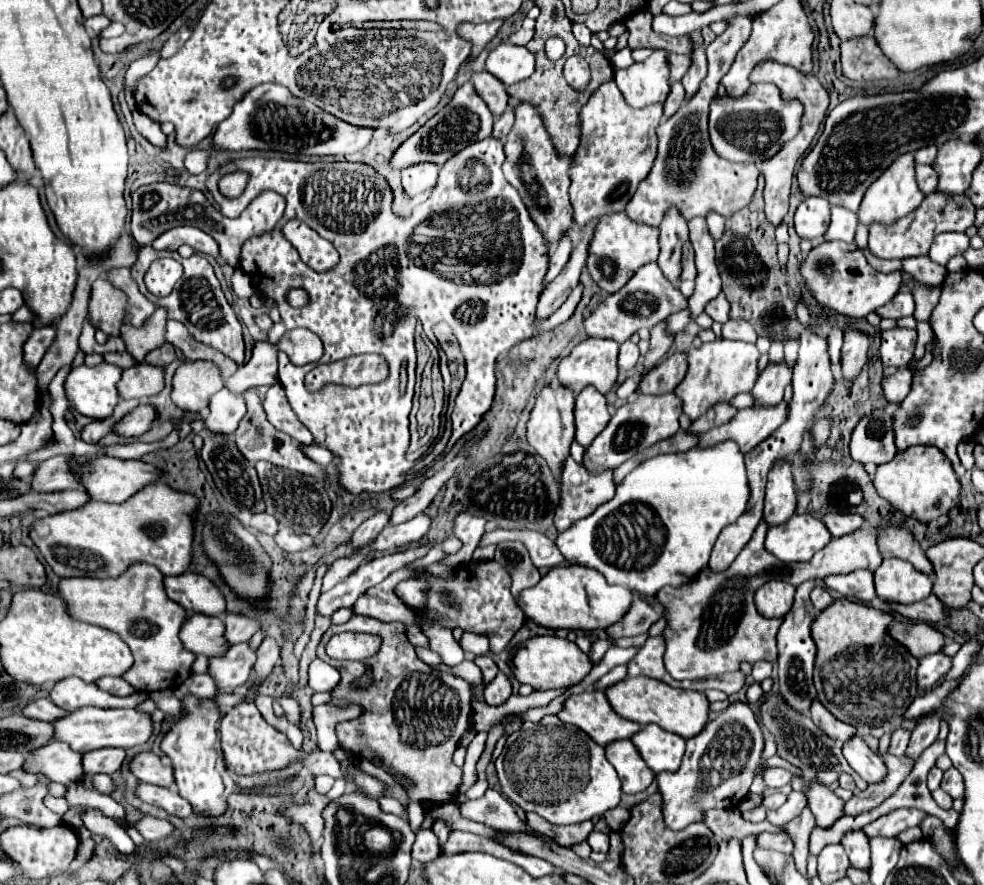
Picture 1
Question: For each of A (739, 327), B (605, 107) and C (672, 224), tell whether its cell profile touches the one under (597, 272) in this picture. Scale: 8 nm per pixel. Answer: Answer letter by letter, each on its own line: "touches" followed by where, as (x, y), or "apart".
A: apart
B: touches (611, 212)
C: touches (658, 243)

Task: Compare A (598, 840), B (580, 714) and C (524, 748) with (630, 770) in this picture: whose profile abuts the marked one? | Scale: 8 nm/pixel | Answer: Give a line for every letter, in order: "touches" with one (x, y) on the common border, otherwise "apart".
A: apart
B: touches (616, 740)
C: touches (614, 769)

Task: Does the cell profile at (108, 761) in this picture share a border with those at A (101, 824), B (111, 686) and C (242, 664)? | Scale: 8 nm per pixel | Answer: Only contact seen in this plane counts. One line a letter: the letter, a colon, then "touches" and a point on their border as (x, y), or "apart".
A: apart
B: apart
C: apart

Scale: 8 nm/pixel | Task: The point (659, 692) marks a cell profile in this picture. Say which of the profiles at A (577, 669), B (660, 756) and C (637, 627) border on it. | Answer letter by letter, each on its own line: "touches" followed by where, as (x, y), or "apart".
A: apart
B: touches (665, 729)
C: apart

